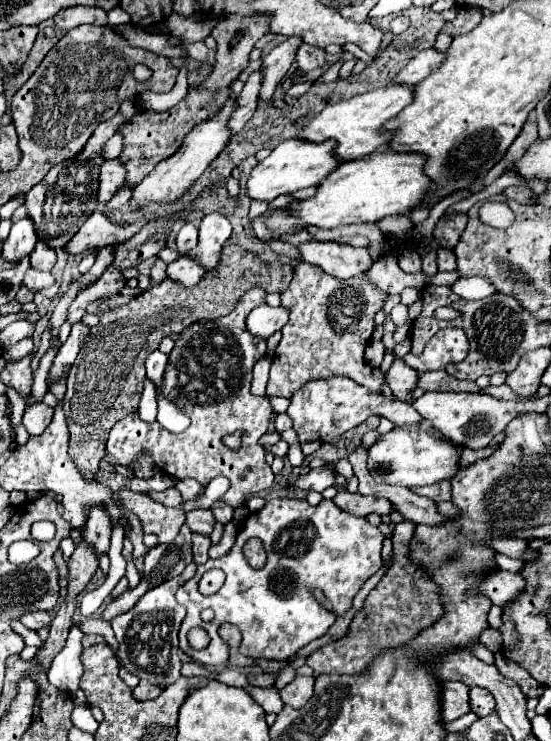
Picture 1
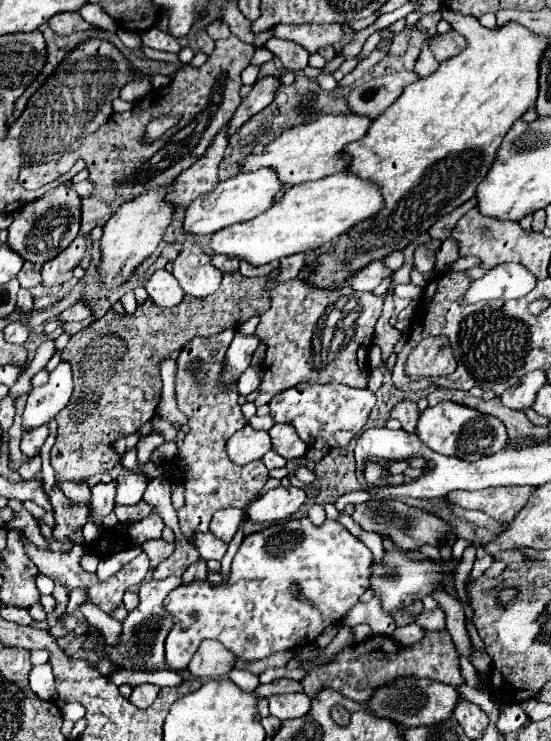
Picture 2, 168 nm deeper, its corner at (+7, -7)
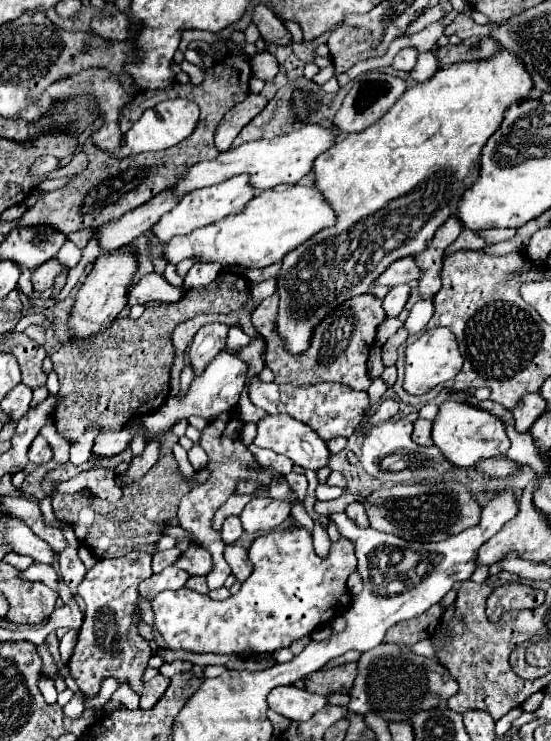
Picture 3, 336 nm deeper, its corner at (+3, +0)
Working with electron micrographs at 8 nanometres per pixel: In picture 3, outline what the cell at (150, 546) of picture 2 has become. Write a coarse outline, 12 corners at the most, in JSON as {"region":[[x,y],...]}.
{"region":[[159,551],[153,555],[153,573],[161,573],[173,565],[179,557],[171,551]]}

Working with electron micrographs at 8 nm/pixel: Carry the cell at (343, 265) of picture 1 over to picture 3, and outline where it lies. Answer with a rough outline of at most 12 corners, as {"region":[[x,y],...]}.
{"region":[[403,257],[375,283],[395,287],[417,281],[421,269],[413,257]]}

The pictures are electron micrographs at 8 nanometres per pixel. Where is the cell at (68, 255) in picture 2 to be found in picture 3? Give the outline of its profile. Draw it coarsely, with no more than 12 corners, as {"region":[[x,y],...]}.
{"region":[[57,259],[37,267],[31,275],[33,289],[41,293],[53,287],[63,267]]}

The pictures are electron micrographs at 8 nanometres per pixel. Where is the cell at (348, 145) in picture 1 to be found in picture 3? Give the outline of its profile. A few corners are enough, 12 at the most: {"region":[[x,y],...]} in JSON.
{"region":[[305,125],[189,167],[173,197],[249,175],[259,191],[299,183],[337,143]]}

